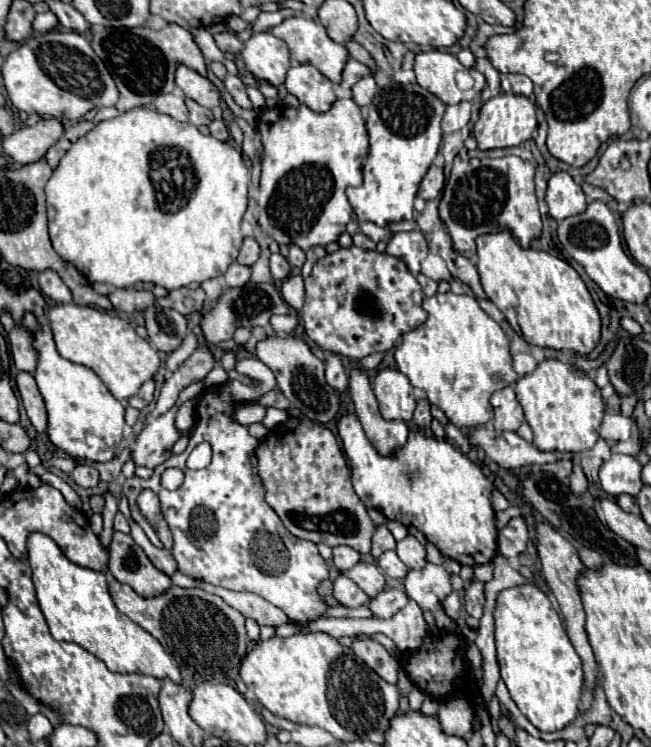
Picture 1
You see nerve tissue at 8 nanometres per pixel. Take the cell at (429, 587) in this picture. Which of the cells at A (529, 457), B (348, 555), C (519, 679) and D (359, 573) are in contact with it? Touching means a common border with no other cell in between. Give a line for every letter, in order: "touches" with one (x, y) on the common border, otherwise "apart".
A: apart
B: apart
C: apart
D: apart

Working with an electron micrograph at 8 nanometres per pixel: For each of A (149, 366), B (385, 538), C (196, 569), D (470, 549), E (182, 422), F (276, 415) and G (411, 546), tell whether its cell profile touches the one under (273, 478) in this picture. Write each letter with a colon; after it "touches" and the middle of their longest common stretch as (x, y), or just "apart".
A: apart
B: touches (370, 540)
C: touches (281, 519)
D: touches (350, 472)
E: apart
F: touches (280, 422)
G: apart

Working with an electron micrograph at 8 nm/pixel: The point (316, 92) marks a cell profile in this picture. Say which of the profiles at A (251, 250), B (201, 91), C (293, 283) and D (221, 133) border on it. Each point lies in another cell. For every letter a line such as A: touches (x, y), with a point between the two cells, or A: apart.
A: apart
B: apart
C: apart
D: apart

